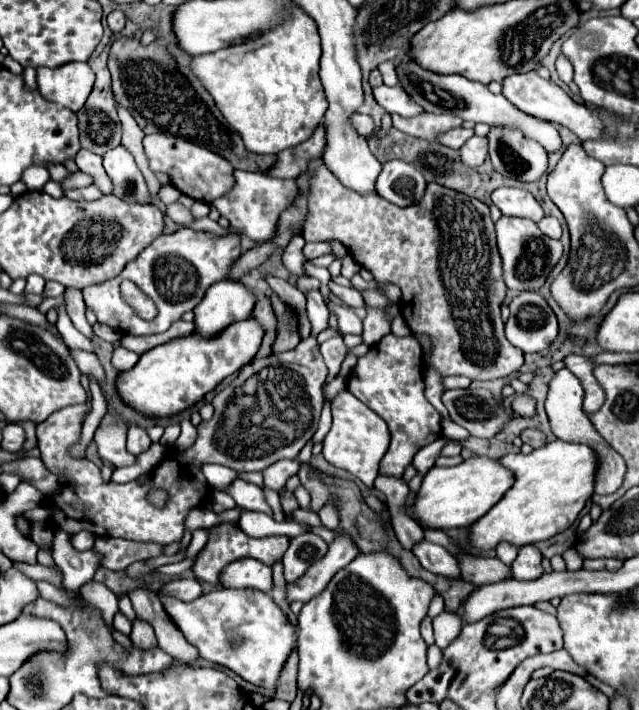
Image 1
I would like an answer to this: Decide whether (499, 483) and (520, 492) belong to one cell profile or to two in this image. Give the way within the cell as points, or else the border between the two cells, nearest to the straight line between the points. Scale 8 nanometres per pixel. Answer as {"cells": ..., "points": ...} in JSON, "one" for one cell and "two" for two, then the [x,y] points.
{"cells":"two","points":[[469,527],[482,518],[494,504],[497,504],[502,499],[502,496],[514,485],[514,473],[508,470],[500,462],[500,459]]}

